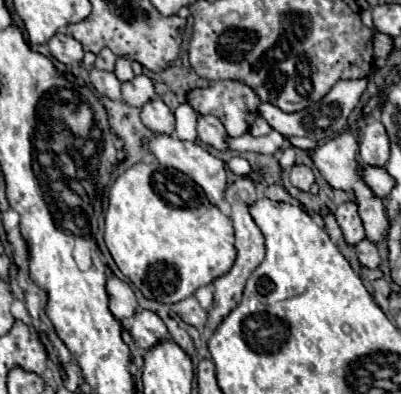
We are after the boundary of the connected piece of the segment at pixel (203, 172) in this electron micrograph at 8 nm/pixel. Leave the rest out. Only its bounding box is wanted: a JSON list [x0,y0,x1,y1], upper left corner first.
[148,134,226,204]

